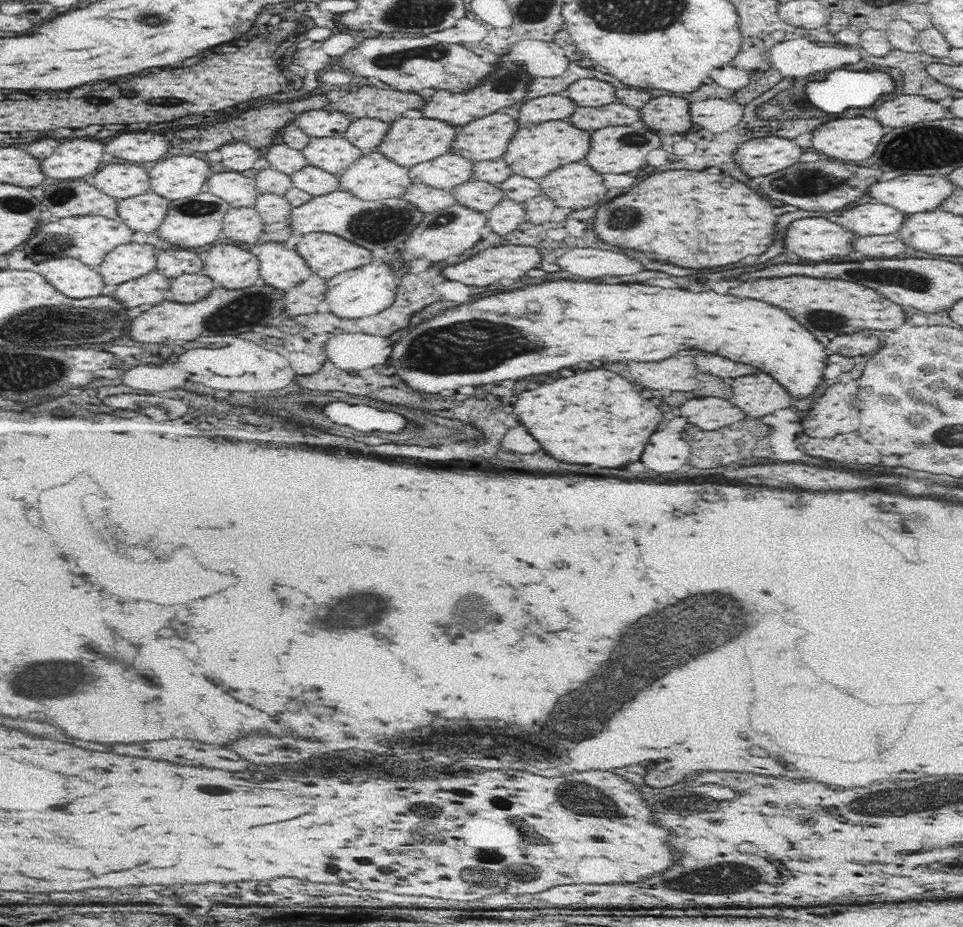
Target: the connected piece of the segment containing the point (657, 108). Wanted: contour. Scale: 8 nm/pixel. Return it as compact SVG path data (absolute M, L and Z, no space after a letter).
M662 92L640 109L642 121L651 130L664 130L674 133L684 133L696 136L696 125L691 115L690 102L687 98Z

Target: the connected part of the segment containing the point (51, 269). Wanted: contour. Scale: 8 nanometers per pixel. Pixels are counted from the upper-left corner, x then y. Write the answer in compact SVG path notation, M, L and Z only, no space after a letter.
M56 256L50 260L40 262L37 271L46 277L62 294L72 298L86 298L88 296L98 296L100 294L114 295L117 291L116 284L106 284L103 276L94 266L90 266L73 256Z

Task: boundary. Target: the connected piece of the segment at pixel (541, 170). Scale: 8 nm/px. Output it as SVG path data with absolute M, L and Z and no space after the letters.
M570 119L522 125L503 157L514 173L538 179L564 164L586 160L591 147L592 133L584 128L578 128Z

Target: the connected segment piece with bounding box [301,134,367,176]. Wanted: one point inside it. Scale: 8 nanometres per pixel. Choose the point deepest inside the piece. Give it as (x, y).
(332, 153)

